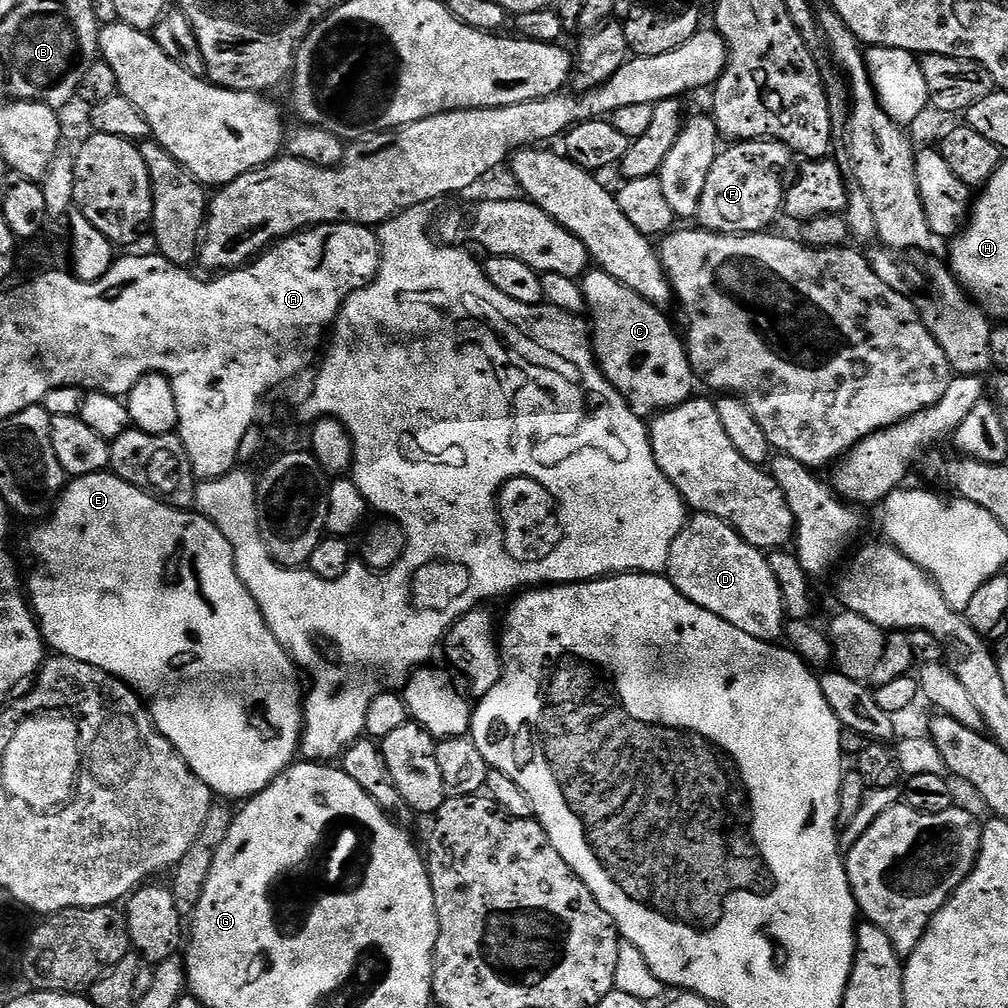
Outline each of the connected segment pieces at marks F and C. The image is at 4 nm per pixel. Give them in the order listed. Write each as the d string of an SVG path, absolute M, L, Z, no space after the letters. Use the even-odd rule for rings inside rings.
M742 140L727 147L717 155L714 166L710 166L695 219L699 227L709 232L723 232L726 236L763 233L771 229L768 227L775 222L776 215L781 215L785 177L793 167L794 153L781 140Z
M599 270L589 271L583 277L582 289L587 311L592 311L590 332L594 337L594 351L600 369L604 371L608 381L620 391L624 401L636 409L637 416L648 418L657 410L676 408L682 402L693 399L694 373L692 364L688 361L688 349L681 333L679 336L672 329L671 322L664 317L665 313L661 309L634 294L634 290L622 286L622 282L610 278L610 274Z

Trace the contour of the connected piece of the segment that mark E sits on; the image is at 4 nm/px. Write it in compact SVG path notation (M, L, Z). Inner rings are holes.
M108 470L75 477L65 487L60 499L55 501L47 519L40 523L44 522L33 530L28 540L32 569L26 572L26 595L32 605L32 615L40 625L40 633L44 635L45 645L53 653L100 668L133 688L150 705L152 719L162 735L176 747L192 773L217 797L228 802L243 802L270 786L274 778L293 764L301 751L306 692L303 687L300 689L302 676L296 664L286 654L278 638L274 638L266 618L262 618L258 602L254 602L250 590L246 590L238 576L234 550L230 550L230 542L226 542L222 530L199 512L163 504Z

